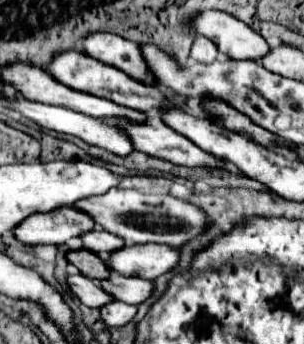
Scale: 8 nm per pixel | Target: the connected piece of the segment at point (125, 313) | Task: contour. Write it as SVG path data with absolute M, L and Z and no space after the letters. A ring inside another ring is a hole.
M118 302L116 304L108 304L108 308L100 308L100 314L102 314L102 320L114 328L114 326L126 326L134 316L136 316L138 308L136 306L130 306L126 302Z

